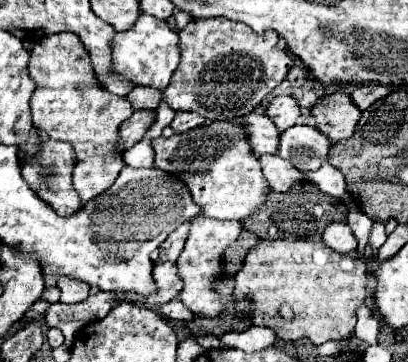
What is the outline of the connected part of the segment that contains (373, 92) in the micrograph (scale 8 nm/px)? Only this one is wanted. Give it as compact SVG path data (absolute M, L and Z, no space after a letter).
M358 85L358 87L352 91L352 99L354 99L354 103L364 111L364 109L368 109L374 101L386 97L390 91L392 91L390 85Z

